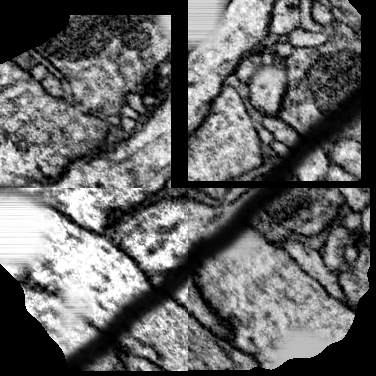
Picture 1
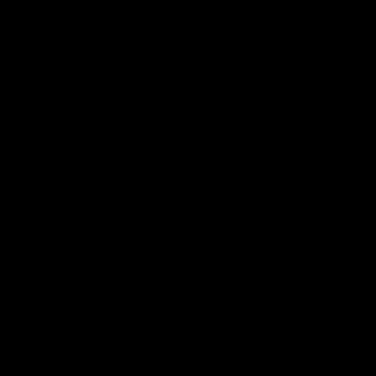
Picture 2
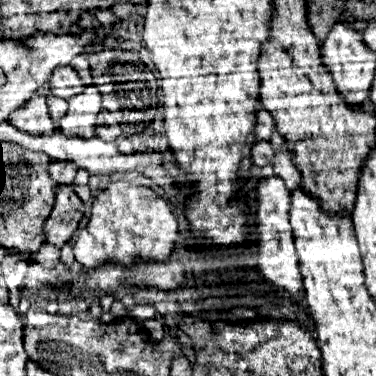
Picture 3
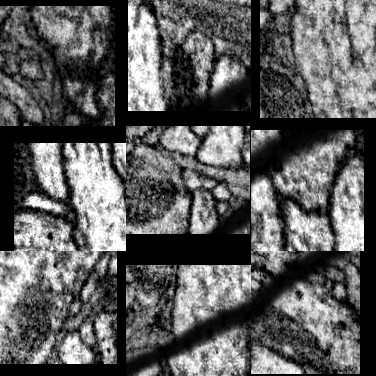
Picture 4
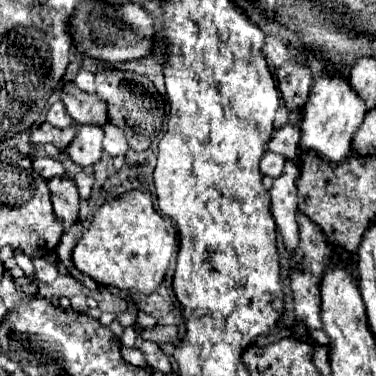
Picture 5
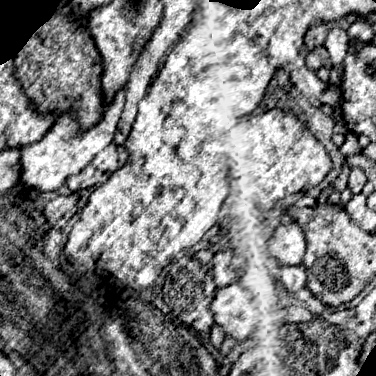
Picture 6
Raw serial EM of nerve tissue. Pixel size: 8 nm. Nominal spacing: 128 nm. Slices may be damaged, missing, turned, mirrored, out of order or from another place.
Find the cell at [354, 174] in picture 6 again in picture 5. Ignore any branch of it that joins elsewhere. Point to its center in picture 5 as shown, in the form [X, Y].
[46, 273]

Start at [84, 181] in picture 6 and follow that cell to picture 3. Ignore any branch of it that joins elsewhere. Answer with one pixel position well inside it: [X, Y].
[265, 124]

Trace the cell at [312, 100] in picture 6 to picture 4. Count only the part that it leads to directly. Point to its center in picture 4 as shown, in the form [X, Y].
[31, 70]

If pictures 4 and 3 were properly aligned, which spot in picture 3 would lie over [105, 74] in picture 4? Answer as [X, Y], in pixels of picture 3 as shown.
[250, 335]

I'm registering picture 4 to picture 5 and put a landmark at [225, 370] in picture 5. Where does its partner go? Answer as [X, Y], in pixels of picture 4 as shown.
[82, 113]

